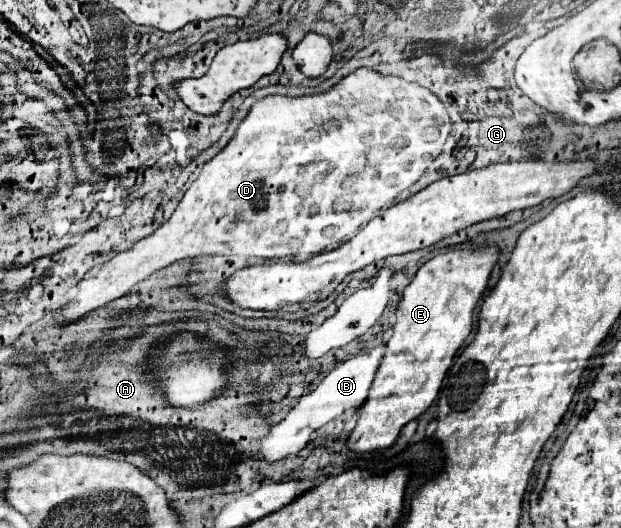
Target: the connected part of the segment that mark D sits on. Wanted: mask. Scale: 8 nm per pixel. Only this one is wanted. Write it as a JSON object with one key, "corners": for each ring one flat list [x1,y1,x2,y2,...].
{"corners":[[359,68,357,72,345,76,337,86,333,86,329,92,325,94,315,94,315,96,301,96,301,98,287,98,287,96,267,96,263,100,257,100,253,104,253,108,249,110,249,114,245,116,245,120,239,124,237,134,233,136,233,140,213,158,209,160,199,178,191,184,191,188,185,192,183,200,179,202,177,210,173,212,173,216,159,226,153,234,145,236,143,240,139,240,133,248,119,252,117,256,113,256,111,260,107,260,97,274,87,274,83,280,79,280,77,284,77,296,71,298,69,302,65,302,61,306,61,312,53,316,51,324,55,326,69,326,77,320,81,320,85,314,89,314,91,310,97,310,105,304,109,304,115,298,121,298,123,294,127,294,137,282,141,282,143,278,151,276,153,272,177,262,177,260,185,260,185,258,195,258,195,256,203,256,203,254,235,254,235,256,259,256,263,260,271,260,271,258,287,258,287,256,295,256,295,254,305,254,305,256,313,256,319,254,323,250,335,248,347,240,351,240,381,208,385,208,389,202,393,202,405,188,409,188,413,182,419,180,419,176,427,170,427,166,441,154,443,144,449,136,449,116,445,112,443,102,435,96,429,94,427,88,417,86,415,82,403,82,403,78,397,76,381,76,375,70,369,68]]}

